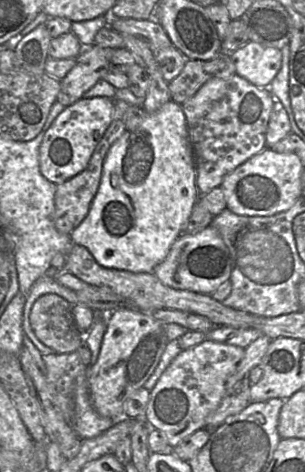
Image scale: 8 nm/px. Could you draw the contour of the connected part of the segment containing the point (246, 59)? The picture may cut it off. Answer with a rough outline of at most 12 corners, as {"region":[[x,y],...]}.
{"region":[[249,41],[229,54],[235,73],[268,88],[281,51]]}

